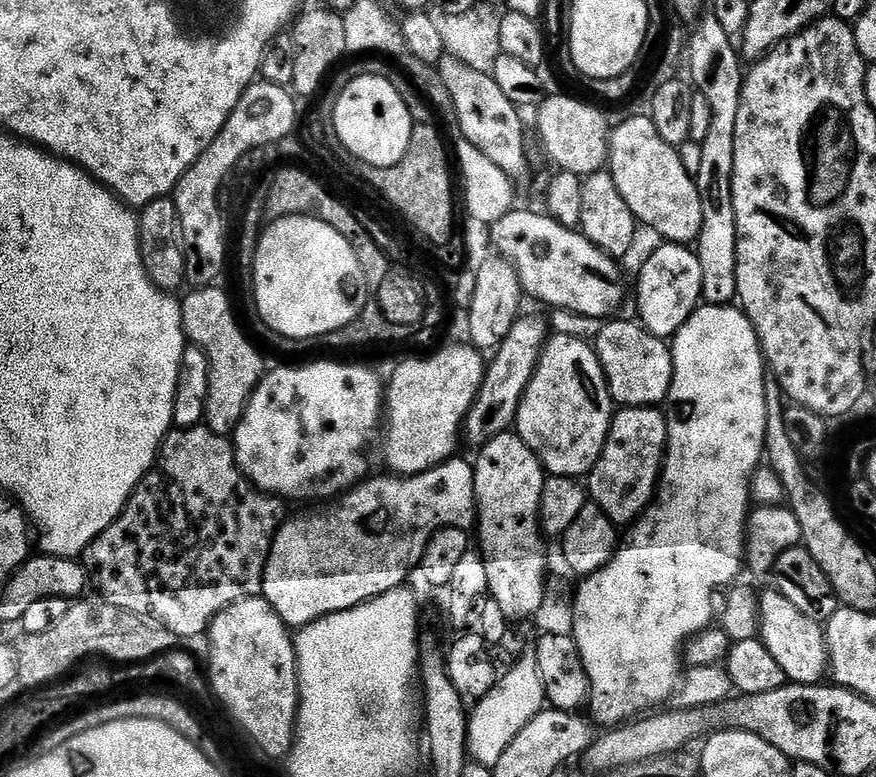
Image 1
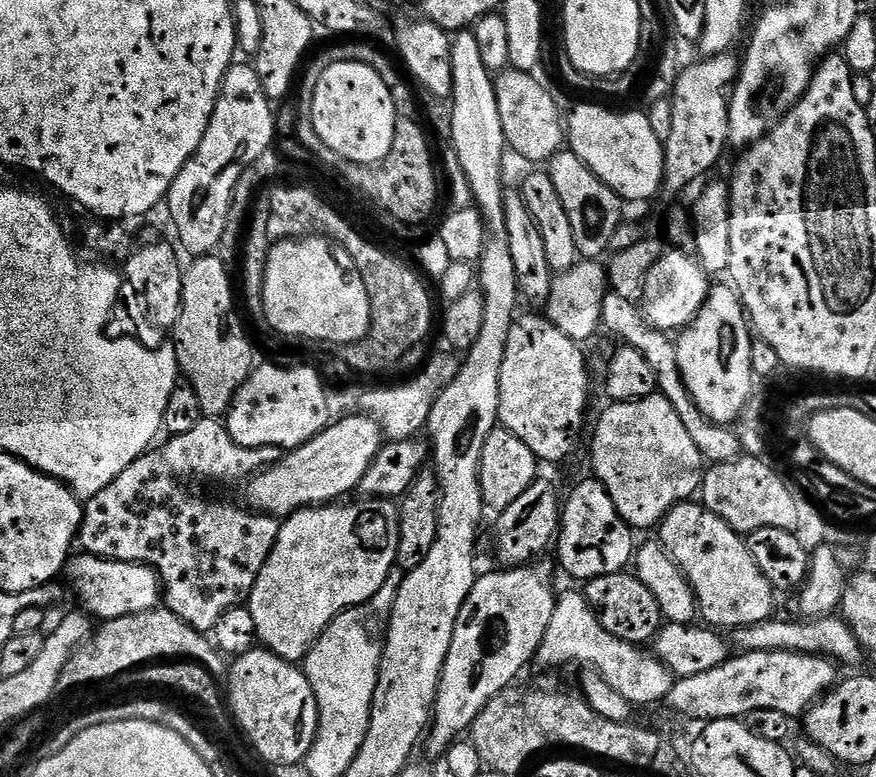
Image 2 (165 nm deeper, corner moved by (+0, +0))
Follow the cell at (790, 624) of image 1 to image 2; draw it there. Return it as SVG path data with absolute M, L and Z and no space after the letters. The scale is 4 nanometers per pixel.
M703 503L676 504L658 526L658 540L686 577L697 602L699 617L711 629L735 630L762 623L773 615L774 589L758 569L743 537Z

